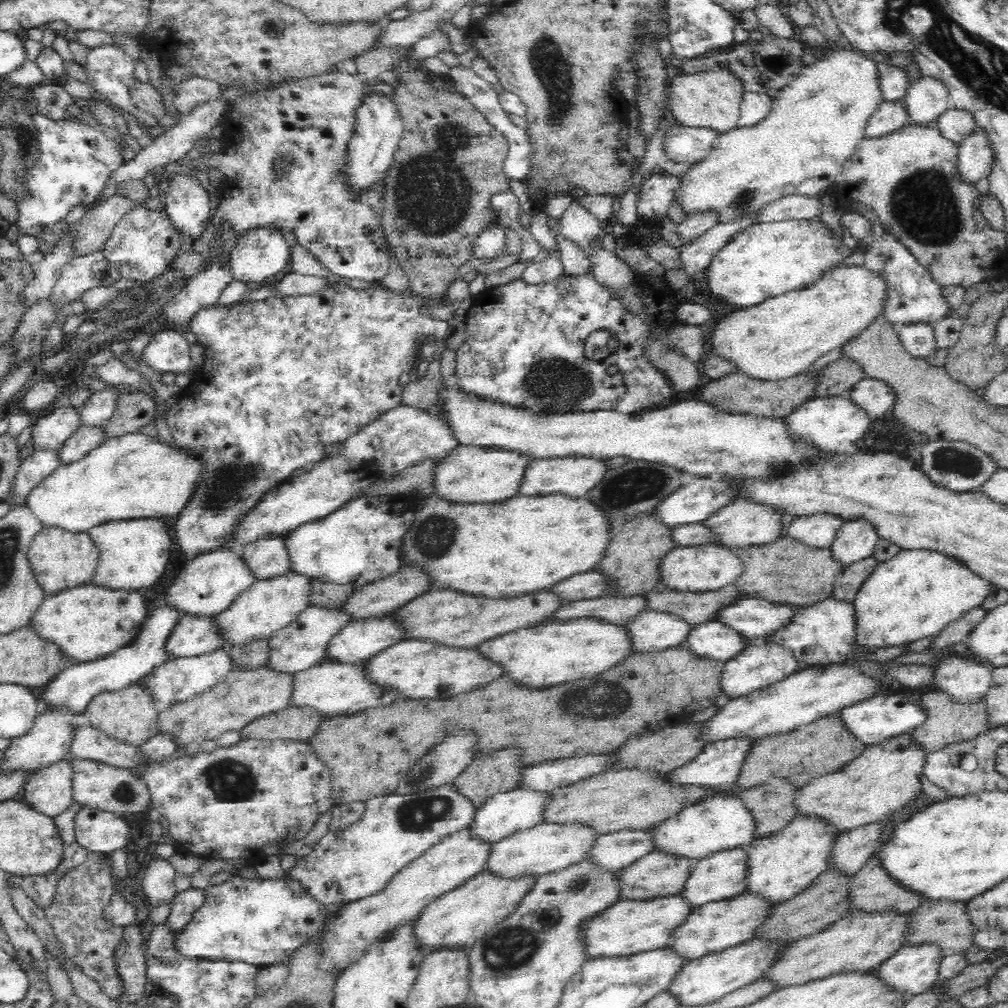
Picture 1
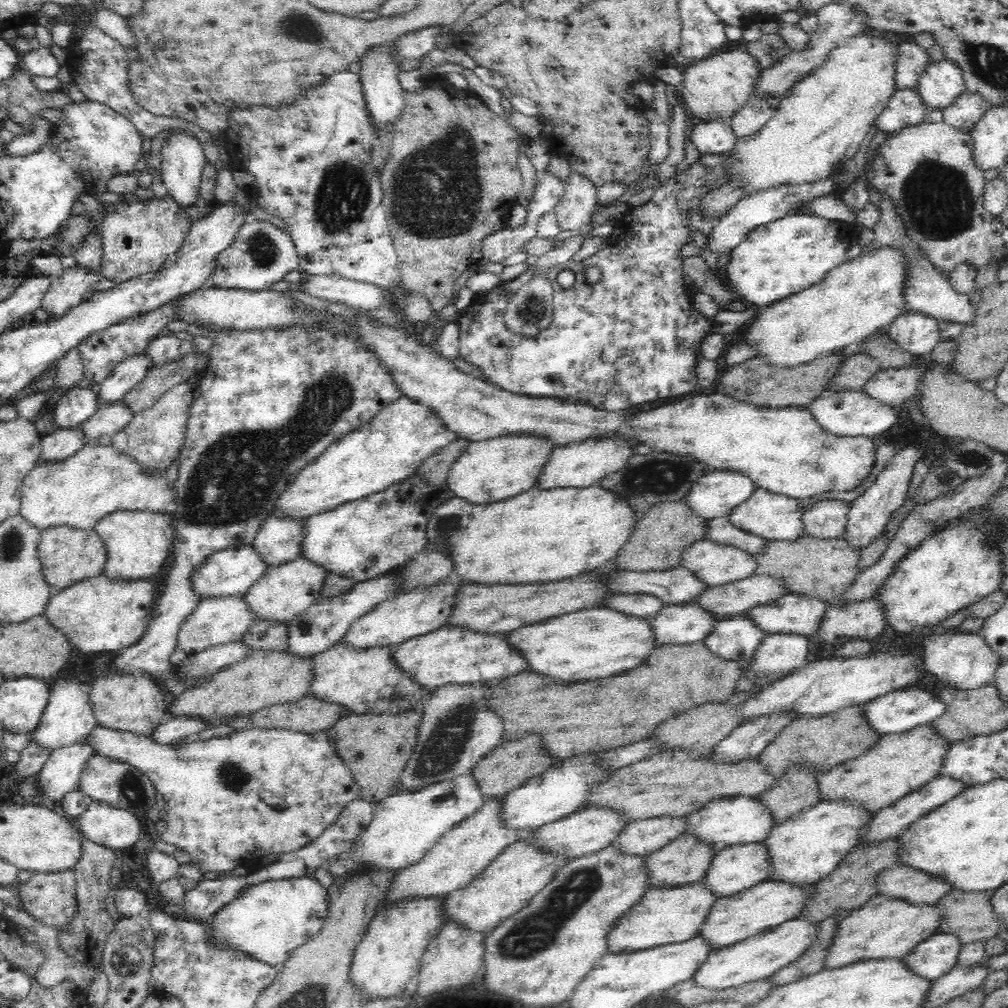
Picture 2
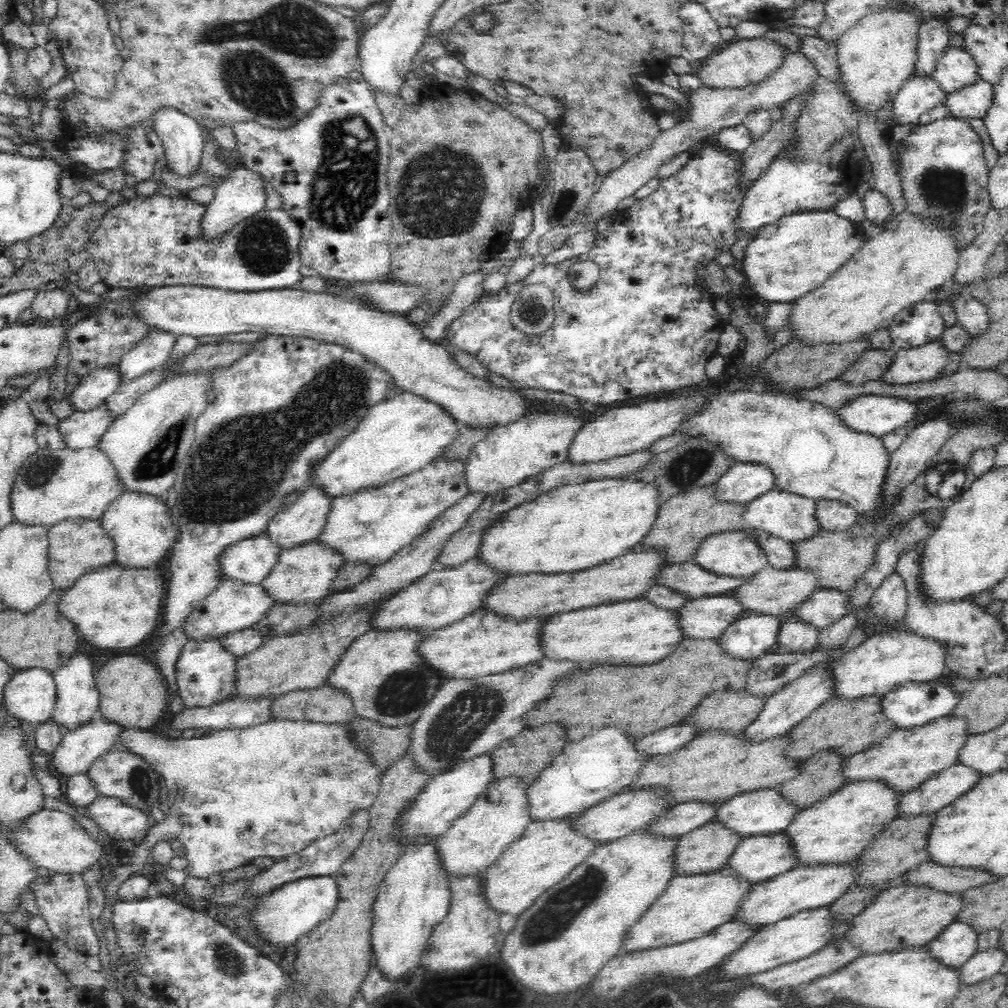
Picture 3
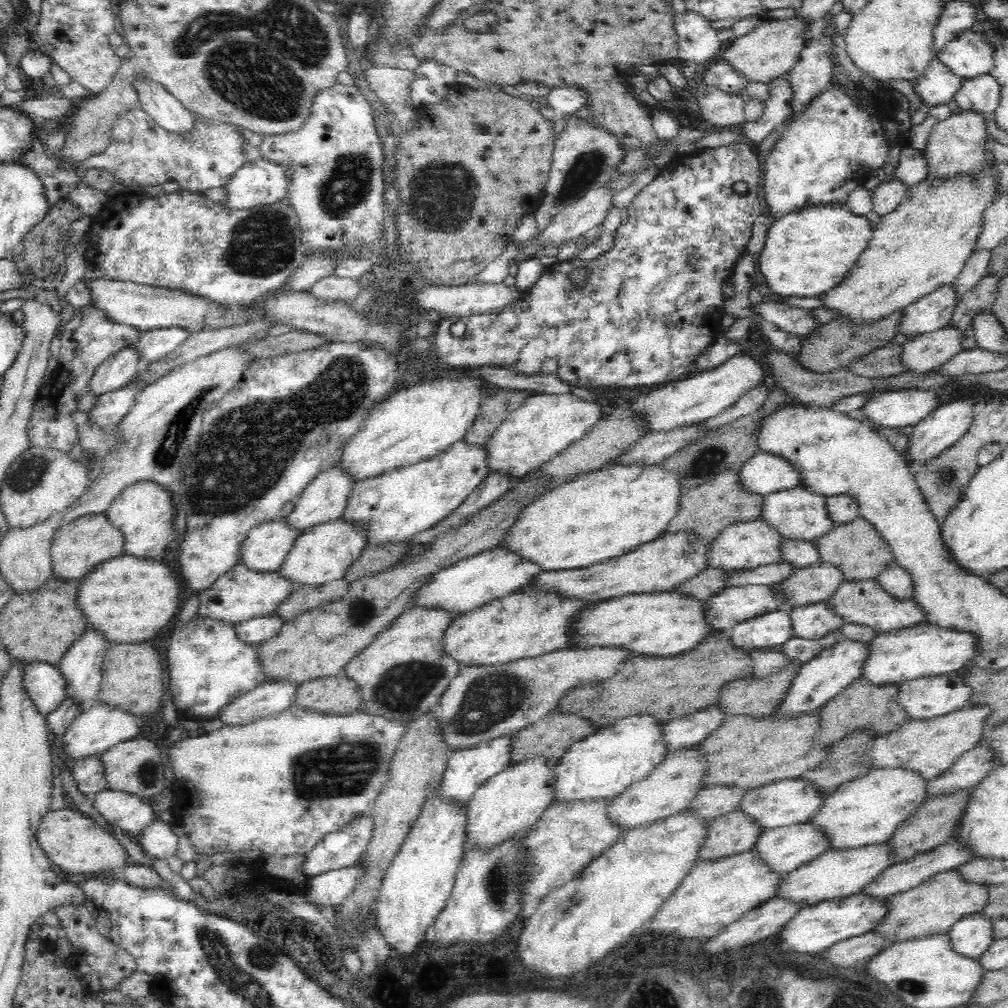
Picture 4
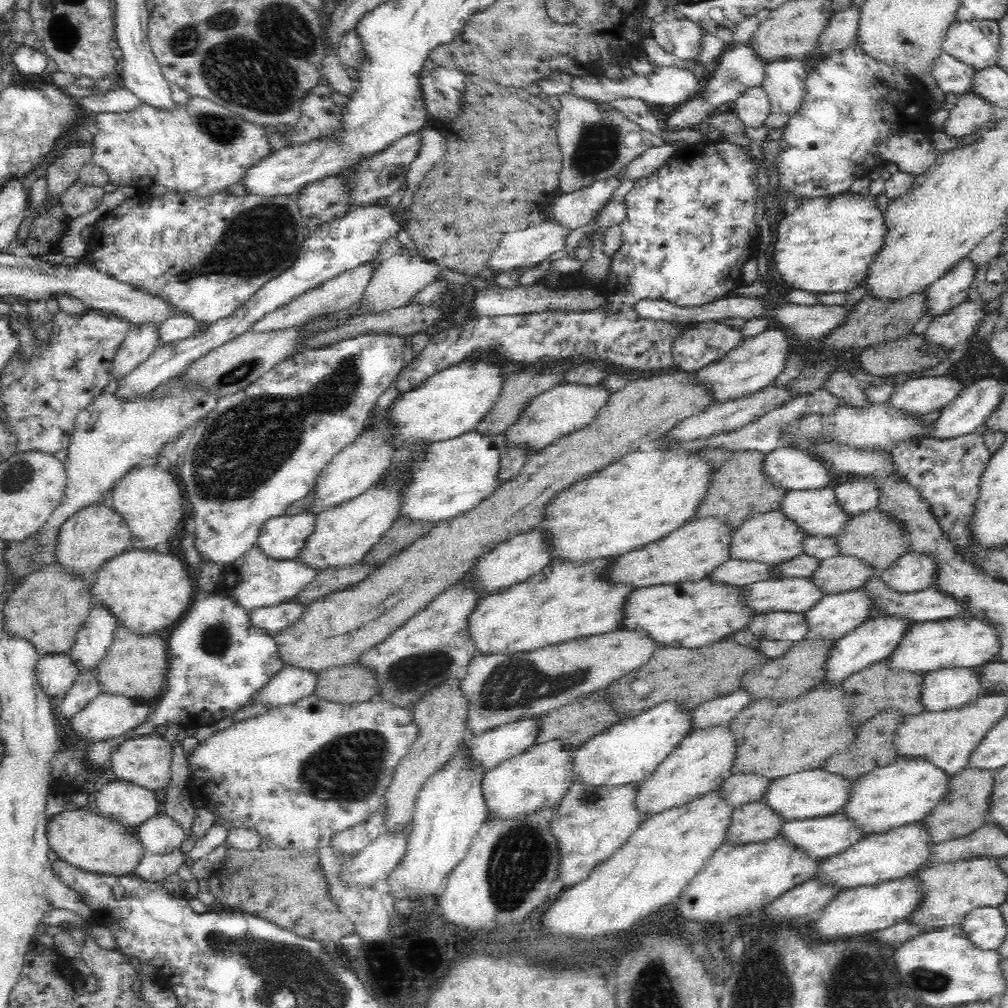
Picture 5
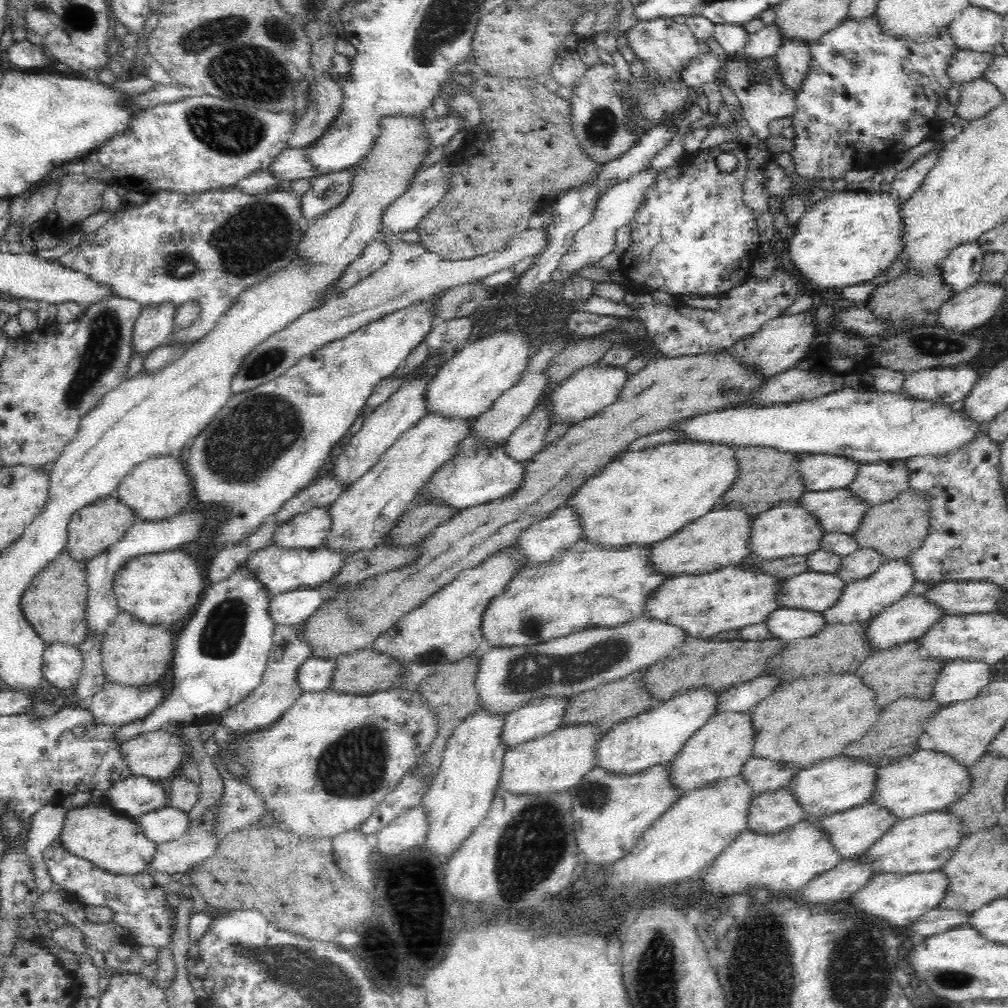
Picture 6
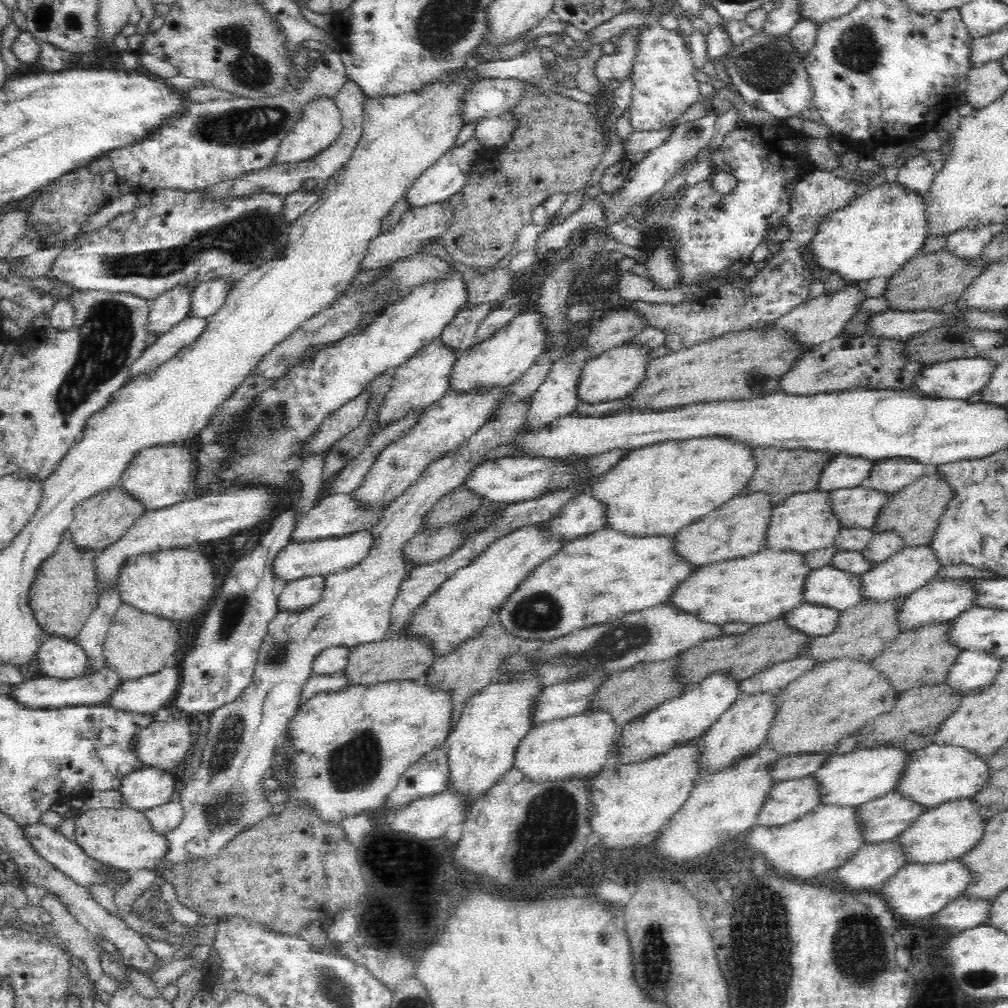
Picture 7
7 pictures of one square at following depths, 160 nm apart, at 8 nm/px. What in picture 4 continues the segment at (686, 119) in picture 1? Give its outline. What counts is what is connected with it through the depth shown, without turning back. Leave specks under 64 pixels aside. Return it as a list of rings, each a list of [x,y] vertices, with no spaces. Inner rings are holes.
[[[798,15],[790,18],[764,19],[752,32],[735,38],[729,48],[718,55],[718,59],[728,59],[732,67],[751,79],[752,82],[767,84],[770,80],[786,76],[800,60],[801,52],[806,48],[806,30],[812,19]]]

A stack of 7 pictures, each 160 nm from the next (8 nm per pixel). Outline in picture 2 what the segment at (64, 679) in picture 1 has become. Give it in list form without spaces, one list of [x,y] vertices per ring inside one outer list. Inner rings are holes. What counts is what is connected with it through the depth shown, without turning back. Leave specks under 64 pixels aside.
[[[174,320],[167,322],[164,326],[165,332],[175,333],[176,330],[186,330],[192,336],[206,336],[212,340],[212,346],[208,352],[211,355],[212,360],[210,364],[205,368],[200,377],[200,384],[193,391],[194,402],[193,407],[190,408],[190,420],[188,420],[188,430],[186,430],[186,438],[184,438],[184,444],[182,444],[182,452],[178,459],[178,480],[176,484],[172,486],[173,500],[178,506],[172,513],[173,526],[175,529],[175,540],[172,547],[172,554],[174,554],[174,568],[170,570],[170,576],[166,580],[166,586],[164,586],[164,592],[156,599],[154,605],[154,614],[152,621],[142,635],[142,638],[132,646],[124,648],[116,652],[114,660],[108,662],[108,668],[114,673],[146,673],[151,676],[160,676],[166,678],[166,688],[168,688],[168,694],[171,698],[178,698],[186,691],[185,686],[180,679],[174,675],[174,671],[170,668],[168,662],[168,655],[174,647],[177,645],[177,634],[182,627],[182,624],[186,621],[186,618],[193,614],[193,610],[196,610],[196,606],[200,602],[200,592],[195,588],[195,582],[193,582],[193,575],[197,568],[216,552],[226,550],[230,547],[239,547],[245,544],[254,542],[256,534],[262,526],[262,523],[275,511],[276,502],[280,500],[281,493],[288,488],[287,479],[290,476],[296,476],[300,470],[308,463],[314,462],[336,439],[342,438],[345,434],[351,433],[356,430],[360,425],[368,422],[379,410],[382,410],[385,406],[388,406],[389,402],[396,400],[401,394],[401,390],[396,386],[392,376],[388,374],[380,363],[376,360],[376,357],[370,353],[370,350],[366,350],[357,344],[355,340],[351,340],[347,336],[335,336],[331,332],[323,332],[317,328],[288,328],[288,330],[246,330],[236,331],[222,330],[222,332],[208,332],[197,328],[197,326],[190,326],[188,330],[187,324],[181,324]]]

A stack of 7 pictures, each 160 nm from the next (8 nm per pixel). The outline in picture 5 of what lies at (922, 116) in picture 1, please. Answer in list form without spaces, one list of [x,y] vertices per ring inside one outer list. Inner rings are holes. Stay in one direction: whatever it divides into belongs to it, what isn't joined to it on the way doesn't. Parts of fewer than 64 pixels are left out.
[[[955,20],[948,27],[942,50],[970,63],[978,72],[997,63],[999,36],[997,20]]]

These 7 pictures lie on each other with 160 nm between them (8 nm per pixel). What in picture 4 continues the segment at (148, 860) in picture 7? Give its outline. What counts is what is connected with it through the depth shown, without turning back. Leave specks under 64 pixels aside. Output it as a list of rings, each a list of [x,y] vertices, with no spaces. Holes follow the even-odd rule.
[[[68,808],[50,810],[42,818],[38,828],[36,835],[42,849],[46,851],[50,862],[57,864],[62,871],[98,874],[98,872],[112,872],[117,869],[124,870],[128,866],[128,853],[126,849],[124,850],[124,845],[82,812]]]

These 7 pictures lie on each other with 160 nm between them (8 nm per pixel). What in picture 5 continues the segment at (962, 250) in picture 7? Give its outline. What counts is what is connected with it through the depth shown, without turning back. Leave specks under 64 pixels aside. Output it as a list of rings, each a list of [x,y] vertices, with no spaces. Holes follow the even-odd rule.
[[[970,256],[957,260],[924,290],[928,301],[927,314],[941,315],[959,302],[964,302],[976,276],[977,268]]]

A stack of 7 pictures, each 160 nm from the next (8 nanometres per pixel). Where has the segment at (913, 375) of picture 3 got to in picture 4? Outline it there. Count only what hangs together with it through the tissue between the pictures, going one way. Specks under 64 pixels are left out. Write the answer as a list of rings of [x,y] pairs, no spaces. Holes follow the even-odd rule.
[[[946,325],[938,330],[917,334],[904,344],[903,361],[906,370],[914,374],[924,374],[959,354],[965,333],[960,327]]]

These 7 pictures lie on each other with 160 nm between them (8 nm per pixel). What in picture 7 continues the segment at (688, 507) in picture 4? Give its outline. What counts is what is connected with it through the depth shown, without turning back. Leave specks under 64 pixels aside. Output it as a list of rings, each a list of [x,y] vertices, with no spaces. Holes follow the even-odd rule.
[[[754,447],[754,457],[758,461],[758,468],[752,474],[748,486],[743,493],[754,491],[768,491],[772,501],[780,504],[794,494],[818,489],[820,476],[830,460],[838,454],[832,451],[813,451],[810,449],[784,449],[780,447]]]

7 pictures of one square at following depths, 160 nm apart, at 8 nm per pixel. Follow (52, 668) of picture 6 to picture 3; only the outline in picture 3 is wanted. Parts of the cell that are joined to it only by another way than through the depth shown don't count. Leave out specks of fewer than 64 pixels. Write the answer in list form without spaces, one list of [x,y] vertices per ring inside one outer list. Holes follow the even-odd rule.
[[[40,667],[17,670],[4,688],[6,710],[28,726],[52,719],[56,702],[53,673]]]

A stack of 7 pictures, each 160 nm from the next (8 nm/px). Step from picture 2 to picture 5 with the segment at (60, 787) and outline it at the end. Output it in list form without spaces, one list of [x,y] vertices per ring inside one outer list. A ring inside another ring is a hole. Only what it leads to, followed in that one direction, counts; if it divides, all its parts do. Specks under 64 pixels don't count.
[[[107,692],[106,694],[101,693],[88,702],[84,710],[77,712],[69,721],[74,734],[95,743],[140,726],[150,713],[150,706],[146,702]]]

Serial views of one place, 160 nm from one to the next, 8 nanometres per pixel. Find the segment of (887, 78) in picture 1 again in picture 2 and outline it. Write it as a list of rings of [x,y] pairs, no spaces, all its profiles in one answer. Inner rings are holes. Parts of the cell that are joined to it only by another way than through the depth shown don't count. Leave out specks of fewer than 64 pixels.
[[[916,39],[902,42],[898,46],[898,64],[896,64],[897,90],[918,87],[919,76],[927,70],[930,63],[930,51]]]

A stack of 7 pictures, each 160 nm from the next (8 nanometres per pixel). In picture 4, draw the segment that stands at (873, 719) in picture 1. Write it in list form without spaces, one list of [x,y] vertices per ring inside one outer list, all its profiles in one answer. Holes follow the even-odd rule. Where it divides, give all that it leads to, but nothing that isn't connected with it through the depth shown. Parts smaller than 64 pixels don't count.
[[[957,673],[915,678],[900,683],[898,701],[906,707],[908,717],[934,718],[967,706],[972,688]]]

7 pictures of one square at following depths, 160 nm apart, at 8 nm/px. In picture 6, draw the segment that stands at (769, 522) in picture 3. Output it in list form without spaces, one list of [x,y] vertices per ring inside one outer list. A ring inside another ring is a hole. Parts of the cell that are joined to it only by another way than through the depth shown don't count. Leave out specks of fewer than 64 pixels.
[[[850,489],[806,491],[802,494],[802,505],[812,511],[828,533],[854,534],[866,516],[868,503],[852,493]]]

